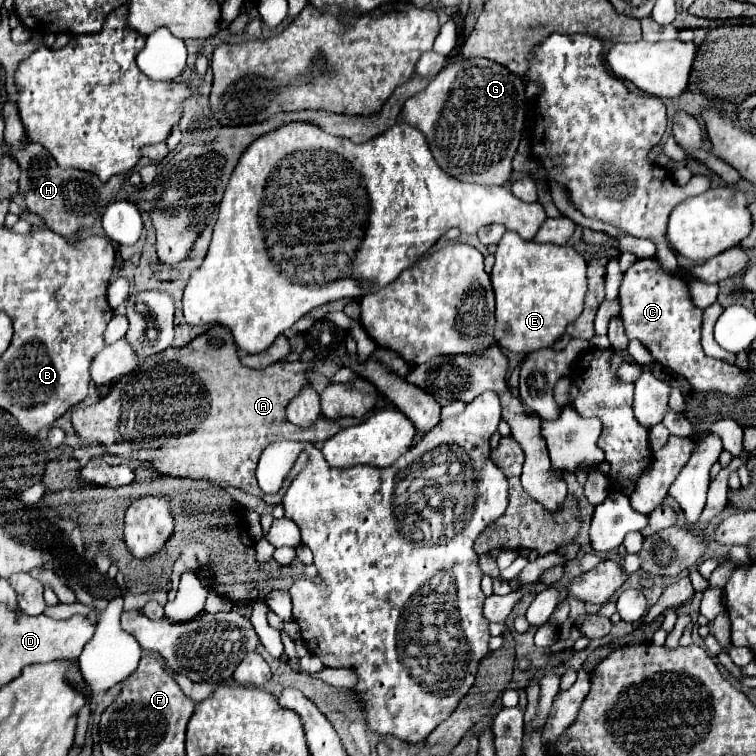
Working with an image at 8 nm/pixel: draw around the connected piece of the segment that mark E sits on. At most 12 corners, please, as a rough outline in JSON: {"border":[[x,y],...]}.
{"border":[[506,231],[490,279],[494,339],[552,347],[580,317],[586,261]]}

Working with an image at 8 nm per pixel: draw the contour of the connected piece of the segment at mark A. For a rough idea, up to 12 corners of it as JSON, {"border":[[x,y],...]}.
{"border":[[230,329],[140,361],[82,439],[160,475],[256,483],[308,361],[244,367]]}

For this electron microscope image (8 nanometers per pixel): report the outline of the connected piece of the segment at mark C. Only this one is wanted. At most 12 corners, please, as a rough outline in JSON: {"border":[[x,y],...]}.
{"border":[[636,261],[620,285],[628,339],[696,391],[740,397],[748,371],[702,351],[688,283]]}

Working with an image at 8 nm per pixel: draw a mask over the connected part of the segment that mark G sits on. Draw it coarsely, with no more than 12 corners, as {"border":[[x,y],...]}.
{"border":[[488,59],[444,67],[404,103],[454,179],[506,185],[524,81]]}

